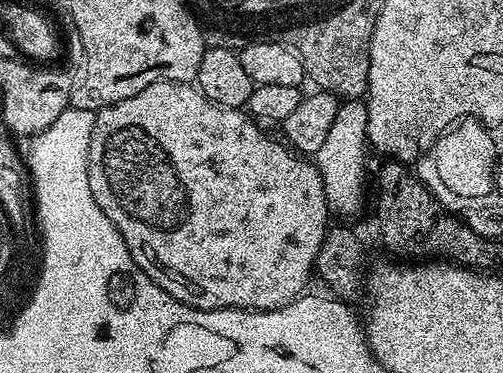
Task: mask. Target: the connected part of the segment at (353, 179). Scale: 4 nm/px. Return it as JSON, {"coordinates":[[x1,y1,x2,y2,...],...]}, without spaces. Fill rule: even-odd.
{"coordinates":[[347,98,340,103,337,110,337,118,333,118,333,127,329,129,329,135,321,145,321,150,313,153,315,169,321,174,321,182,325,186,325,198,327,207,332,213,339,216,355,216,363,208,363,183,367,180,367,106,362,99]]}

